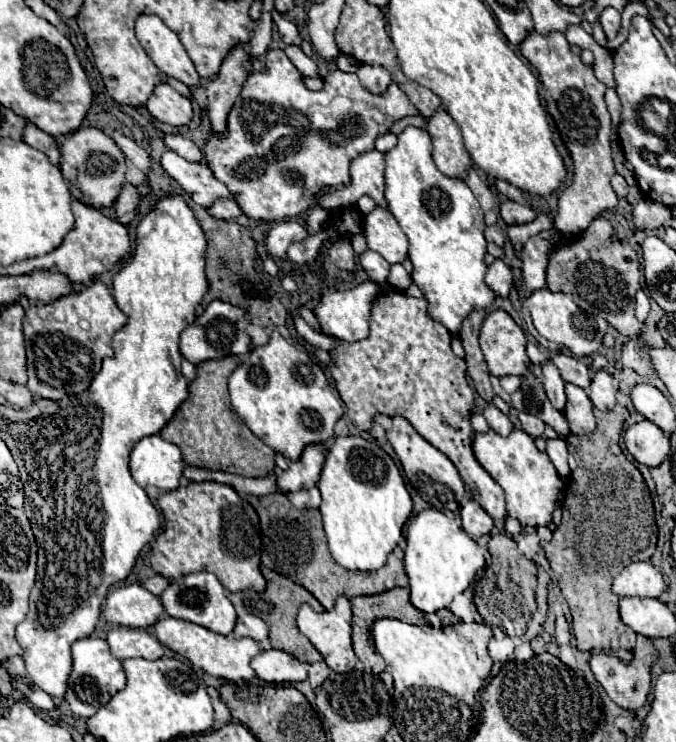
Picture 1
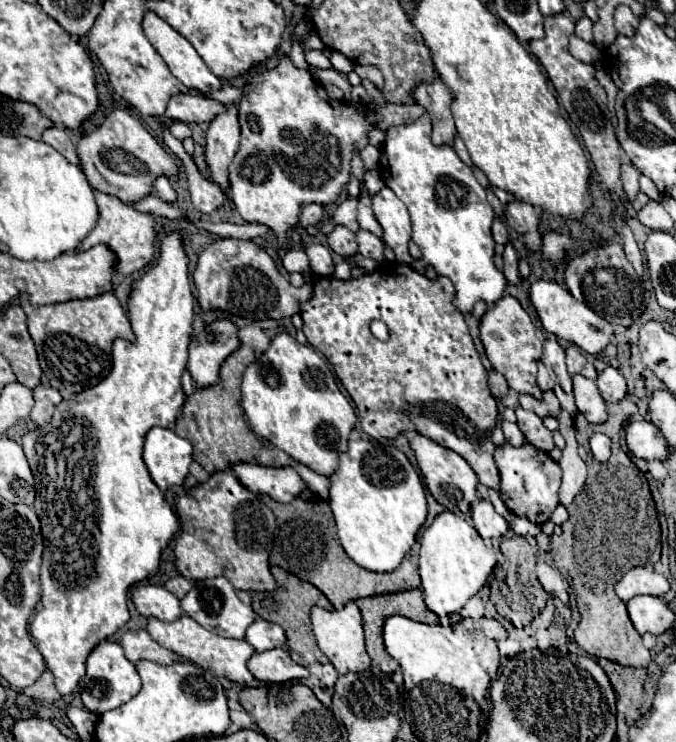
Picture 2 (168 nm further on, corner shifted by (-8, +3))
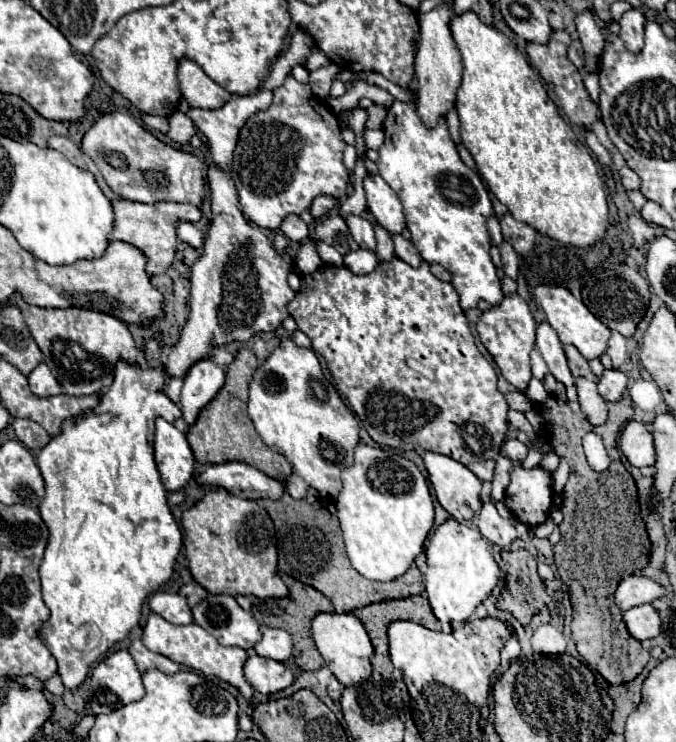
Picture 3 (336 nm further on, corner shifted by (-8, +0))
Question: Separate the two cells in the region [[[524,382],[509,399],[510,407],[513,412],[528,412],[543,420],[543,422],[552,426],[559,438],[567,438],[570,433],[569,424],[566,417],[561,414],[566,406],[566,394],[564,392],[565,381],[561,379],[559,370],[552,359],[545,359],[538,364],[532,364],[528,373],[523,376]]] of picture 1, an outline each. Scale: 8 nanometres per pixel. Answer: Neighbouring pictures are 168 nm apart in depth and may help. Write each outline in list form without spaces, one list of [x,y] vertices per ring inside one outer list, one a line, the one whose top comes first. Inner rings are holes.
[[[545,359],[540,365],[546,396],[549,397],[551,404],[557,408],[557,411],[564,410],[566,406],[565,381],[561,379],[559,370],[552,359]]]
[[[532,364],[528,373],[523,376],[524,382],[509,399],[513,412],[528,412],[552,426],[559,438],[567,438],[570,433],[569,424],[561,411],[557,411],[551,404],[542,381],[541,365]]]

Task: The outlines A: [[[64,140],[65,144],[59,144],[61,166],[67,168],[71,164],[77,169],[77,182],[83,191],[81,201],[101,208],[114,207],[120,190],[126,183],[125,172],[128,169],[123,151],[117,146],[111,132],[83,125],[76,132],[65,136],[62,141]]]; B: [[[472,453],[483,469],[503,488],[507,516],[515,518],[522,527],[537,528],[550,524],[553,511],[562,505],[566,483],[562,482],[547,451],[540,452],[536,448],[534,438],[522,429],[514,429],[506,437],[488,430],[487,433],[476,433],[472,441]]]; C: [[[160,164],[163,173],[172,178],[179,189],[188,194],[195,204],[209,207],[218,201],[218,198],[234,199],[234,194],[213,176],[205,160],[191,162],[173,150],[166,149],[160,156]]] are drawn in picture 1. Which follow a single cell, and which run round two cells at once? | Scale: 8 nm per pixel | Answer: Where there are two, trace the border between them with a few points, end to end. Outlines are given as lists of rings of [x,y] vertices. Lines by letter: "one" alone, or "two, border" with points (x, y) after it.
A: one
B: one
C: one

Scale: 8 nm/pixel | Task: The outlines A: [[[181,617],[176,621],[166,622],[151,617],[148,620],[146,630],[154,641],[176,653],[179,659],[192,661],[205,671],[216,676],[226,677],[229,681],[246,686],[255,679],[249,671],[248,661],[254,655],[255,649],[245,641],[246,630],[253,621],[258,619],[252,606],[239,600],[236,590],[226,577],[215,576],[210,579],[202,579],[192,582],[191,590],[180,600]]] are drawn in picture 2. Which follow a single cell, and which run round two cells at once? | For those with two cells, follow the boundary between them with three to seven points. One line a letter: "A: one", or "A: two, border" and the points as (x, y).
A: two, border (182, 614), (190, 616), (201, 625), (222, 636), (244, 638)

